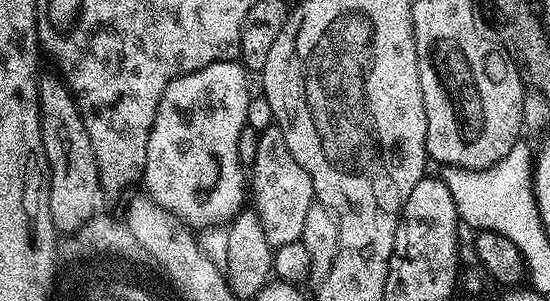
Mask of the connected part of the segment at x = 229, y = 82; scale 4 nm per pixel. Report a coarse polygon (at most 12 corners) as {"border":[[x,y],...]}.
{"border":[[241,61],[166,86],[145,193],[191,228],[248,198]]}

